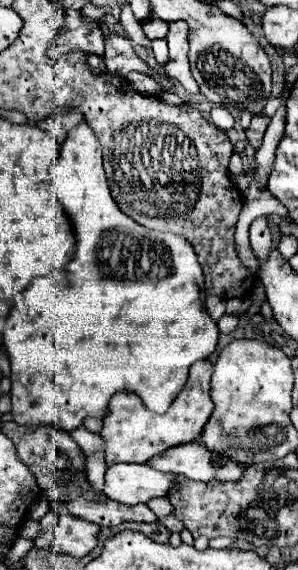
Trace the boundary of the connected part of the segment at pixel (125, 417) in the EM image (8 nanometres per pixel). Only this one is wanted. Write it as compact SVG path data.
M208 359L198 361L198 365L192 365L188 383L164 415L154 415L152 411L148 411L140 403L140 399L136 399L136 395L116 393L108 403L108 413L102 419L102 429L98 433L104 441L106 467L114 463L148 463L152 457L160 455L170 447L198 439L214 411L214 403L210 399L210 375L212 363Z

